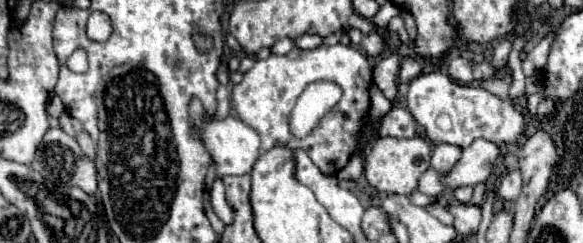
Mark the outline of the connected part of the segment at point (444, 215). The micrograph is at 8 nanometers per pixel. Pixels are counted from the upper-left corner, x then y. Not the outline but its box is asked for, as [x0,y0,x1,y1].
[426,201,454,225]

